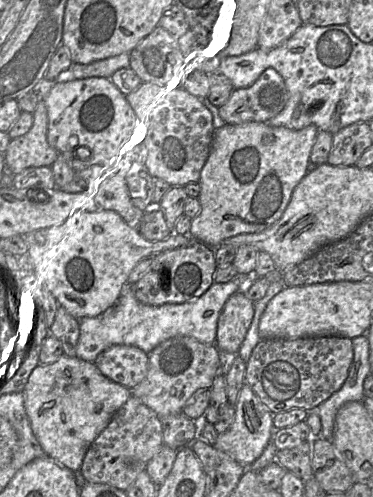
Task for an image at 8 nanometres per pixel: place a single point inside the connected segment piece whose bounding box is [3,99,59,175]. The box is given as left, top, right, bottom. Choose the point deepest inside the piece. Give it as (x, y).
(32, 150)

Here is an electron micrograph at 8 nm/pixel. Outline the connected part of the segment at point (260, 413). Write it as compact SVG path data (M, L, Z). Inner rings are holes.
M245 383L240 390L235 405L234 421L227 431L218 434L214 447L219 451L225 452L241 465L248 468L261 456L274 434L273 415L256 396L250 386Z

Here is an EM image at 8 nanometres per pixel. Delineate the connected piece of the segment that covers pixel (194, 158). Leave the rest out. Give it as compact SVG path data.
M143 82L126 98L140 120L143 166L151 177L160 178L170 186L199 182L215 130L209 110L187 91L163 84Z

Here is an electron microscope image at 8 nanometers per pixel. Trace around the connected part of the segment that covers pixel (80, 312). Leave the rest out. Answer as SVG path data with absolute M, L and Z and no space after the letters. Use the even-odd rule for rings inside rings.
M100 209L97 212L75 210L60 225L37 230L28 237L29 255L32 259L35 274L53 301L58 302L76 319L96 317L115 305L128 276L138 262L176 248L187 246L192 240L190 234L173 232L161 241L145 239L137 230L129 226L123 218L111 210Z

